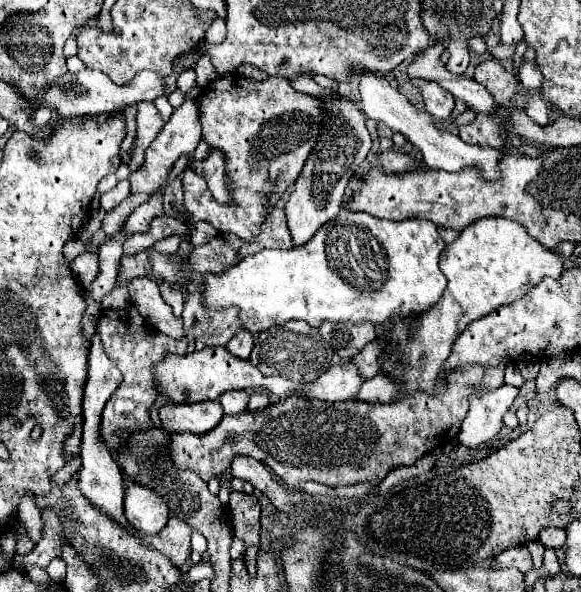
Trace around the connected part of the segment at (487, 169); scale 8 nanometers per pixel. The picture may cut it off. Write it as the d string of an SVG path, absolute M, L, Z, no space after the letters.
M357 67L354 72L358 75L358 91L360 91L362 111L384 125L388 125L392 131L402 133L412 145L416 145L422 151L424 163L430 169L444 169L444 171L460 171L464 167L476 167L486 181L500 179L498 163L502 159L502 153L494 147L480 147L464 143L458 135L452 135L448 131L442 131L434 125L434 119L430 115L422 115L412 103L406 101L404 95L400 95L396 89L390 86L388 80L382 75L370 73Z

